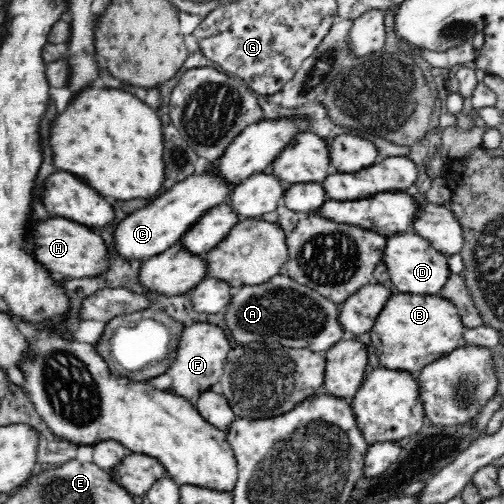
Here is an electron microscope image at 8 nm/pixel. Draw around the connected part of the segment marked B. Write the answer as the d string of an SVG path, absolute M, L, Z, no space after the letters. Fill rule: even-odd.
M394 290L390 292L369 334L376 356L384 368L416 375L428 363L461 346L465 329L452 301L439 295L400 294Z

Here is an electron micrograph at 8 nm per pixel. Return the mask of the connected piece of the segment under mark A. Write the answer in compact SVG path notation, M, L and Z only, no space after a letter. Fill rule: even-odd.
M281 274L264 284L233 291L232 300L224 310L224 322L228 334L238 345L259 342L291 349L310 349L322 354L345 338L345 332L336 322L338 310L339 305L322 294Z

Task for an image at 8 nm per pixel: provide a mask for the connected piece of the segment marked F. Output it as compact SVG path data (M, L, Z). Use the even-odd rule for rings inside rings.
M208 323L186 325L186 330L183 329L178 338L176 355L164 372L171 378L170 386L166 390L186 398L194 405L200 393L217 387L231 350L232 347L228 345L228 340L218 325Z

